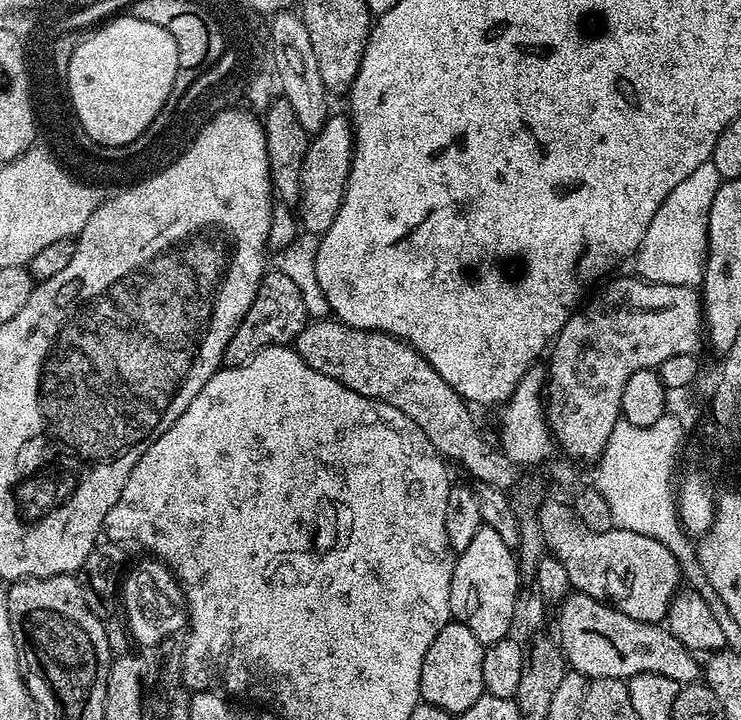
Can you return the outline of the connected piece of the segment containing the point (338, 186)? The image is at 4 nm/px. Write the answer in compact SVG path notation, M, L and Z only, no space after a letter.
M329 115L322 130L315 133L308 141L306 158L302 166L302 182L300 183L300 228L314 234L317 238L324 235L334 222L338 210L346 194L346 182L352 169L352 150L354 133L352 121L347 115Z

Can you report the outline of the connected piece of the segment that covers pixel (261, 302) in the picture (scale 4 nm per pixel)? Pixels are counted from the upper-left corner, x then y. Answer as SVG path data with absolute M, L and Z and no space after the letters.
M275 270L265 271L254 294L254 302L250 302L250 310L246 310L242 322L234 330L226 346L224 364L229 368L237 368L264 348L273 348L276 344L291 345L308 323L310 317L306 302L302 302L302 293L299 292L298 286L294 286L294 282L286 278L286 274Z

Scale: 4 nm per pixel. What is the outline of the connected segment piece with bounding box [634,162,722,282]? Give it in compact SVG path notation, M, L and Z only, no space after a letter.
M709 162L698 166L690 178L682 178L682 182L670 190L666 202L658 206L658 214L654 214L646 238L642 238L634 257L635 271L643 279L653 282L696 282L701 279L702 266L708 257L708 215L721 183L718 170Z

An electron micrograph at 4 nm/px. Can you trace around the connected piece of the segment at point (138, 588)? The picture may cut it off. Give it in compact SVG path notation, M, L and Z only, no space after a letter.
M152 558L129 569L122 584L122 606L131 639L144 648L153 648L181 633L187 625L187 608L180 584L163 563Z

